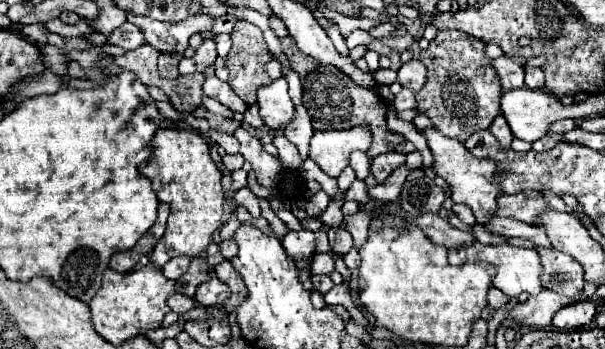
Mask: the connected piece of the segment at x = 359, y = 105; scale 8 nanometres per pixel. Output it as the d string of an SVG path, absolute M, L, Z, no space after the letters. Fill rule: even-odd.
M319 64L313 72L309 72L309 76L303 82L303 106L307 108L313 130L345 130L345 128L353 128L359 124L367 126L373 134L373 144L367 150L367 158L371 158L371 160L379 154L393 152L397 144L405 142L403 134L391 132L387 128L385 100L375 92L369 92L365 88L357 88L357 84L353 84L349 80L349 76L345 76L343 72L337 72L337 68L329 68L329 66Z

